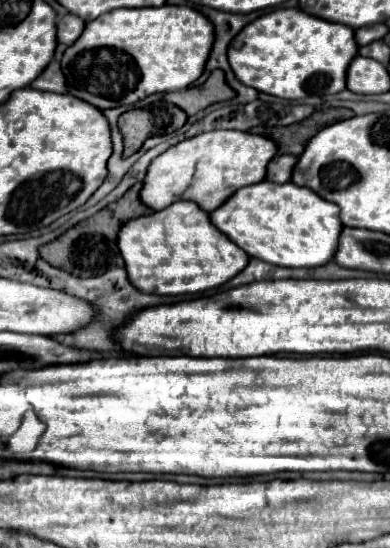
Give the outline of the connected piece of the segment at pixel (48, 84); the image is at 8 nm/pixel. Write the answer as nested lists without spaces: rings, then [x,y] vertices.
[[[51,62],[43,74],[31,84],[35,90],[47,90],[47,92],[61,92],[65,94],[65,74],[61,72],[61,64],[59,62]]]

